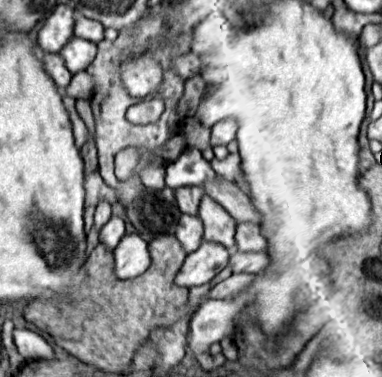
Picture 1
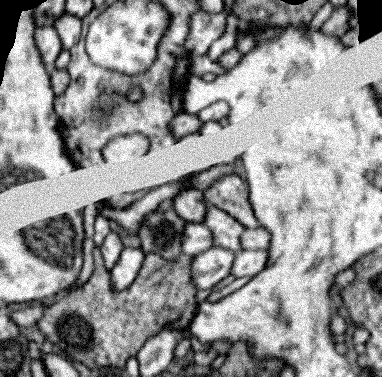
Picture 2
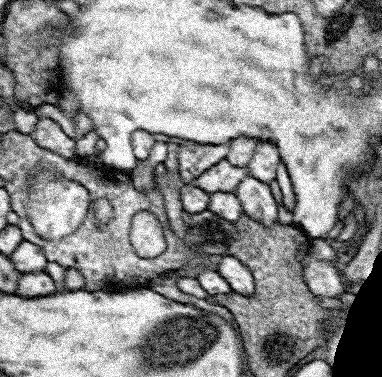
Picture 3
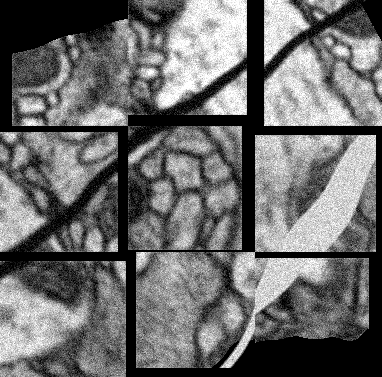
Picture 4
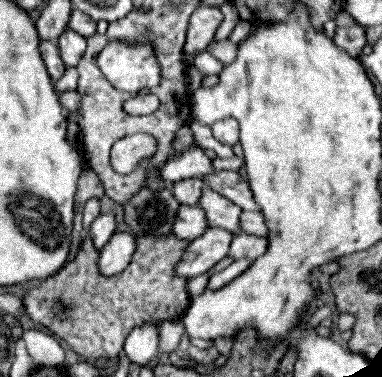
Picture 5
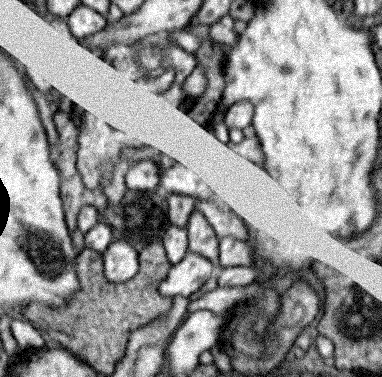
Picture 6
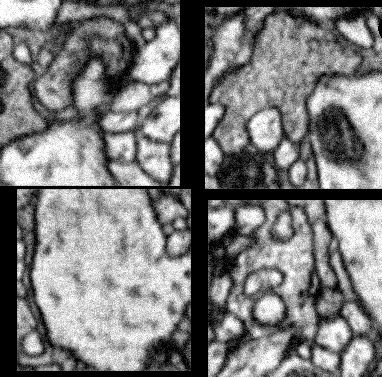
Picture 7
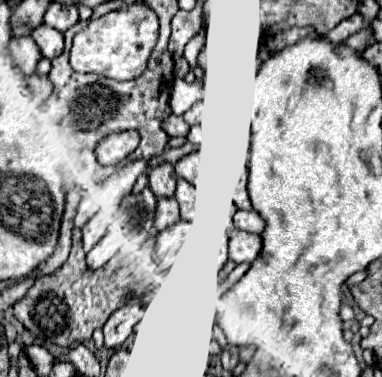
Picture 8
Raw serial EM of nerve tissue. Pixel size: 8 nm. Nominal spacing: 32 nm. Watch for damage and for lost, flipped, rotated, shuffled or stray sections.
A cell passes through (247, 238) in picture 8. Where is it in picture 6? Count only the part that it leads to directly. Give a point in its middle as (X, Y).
(232, 277)

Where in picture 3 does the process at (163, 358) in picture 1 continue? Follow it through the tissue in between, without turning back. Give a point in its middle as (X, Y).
(324, 250)

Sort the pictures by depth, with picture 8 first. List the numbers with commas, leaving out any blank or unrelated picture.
8, 2, 3, 5, 4, 1, 7, 6

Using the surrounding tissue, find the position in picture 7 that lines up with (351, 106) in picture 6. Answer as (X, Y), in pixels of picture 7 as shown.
(64, 258)

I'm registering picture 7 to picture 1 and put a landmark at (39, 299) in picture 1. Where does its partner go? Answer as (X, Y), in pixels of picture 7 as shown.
(350, 79)

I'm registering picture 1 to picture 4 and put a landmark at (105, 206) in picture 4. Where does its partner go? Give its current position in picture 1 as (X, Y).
(137, 205)

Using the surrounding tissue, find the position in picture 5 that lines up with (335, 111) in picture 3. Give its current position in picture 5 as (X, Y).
(300, 300)

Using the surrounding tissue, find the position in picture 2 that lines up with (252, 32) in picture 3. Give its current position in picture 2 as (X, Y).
(364, 207)

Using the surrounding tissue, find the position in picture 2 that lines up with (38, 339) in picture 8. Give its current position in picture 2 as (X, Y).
(59, 353)

